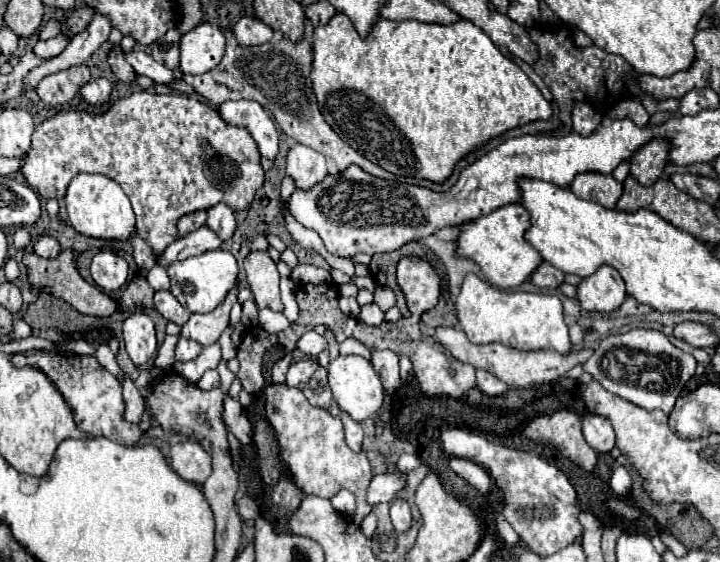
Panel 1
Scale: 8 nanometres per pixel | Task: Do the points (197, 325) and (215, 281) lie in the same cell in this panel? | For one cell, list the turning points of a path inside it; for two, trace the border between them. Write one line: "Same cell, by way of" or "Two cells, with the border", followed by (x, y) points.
Two cells, with the border (192, 314), (203, 314), (214, 311), (225, 300), (225, 297), (227, 297), (227, 295), (233, 289), (238, 288)

